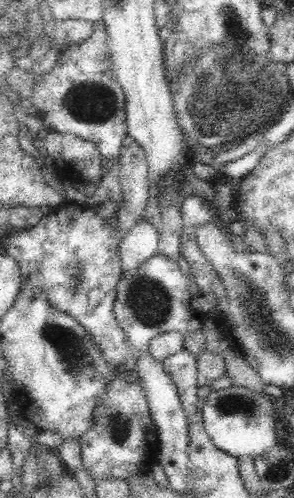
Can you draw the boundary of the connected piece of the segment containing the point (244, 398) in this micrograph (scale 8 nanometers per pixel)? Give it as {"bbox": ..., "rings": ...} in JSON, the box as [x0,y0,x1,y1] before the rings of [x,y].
{"bbox":[203,386,277,459],"rings":[[[234,386],[226,390],[209,389],[203,402],[203,429],[207,431],[213,445],[223,453],[239,459],[242,457],[259,457],[267,455],[277,444],[275,424],[273,424],[273,404],[265,398],[264,392],[254,392],[243,386]]]}

